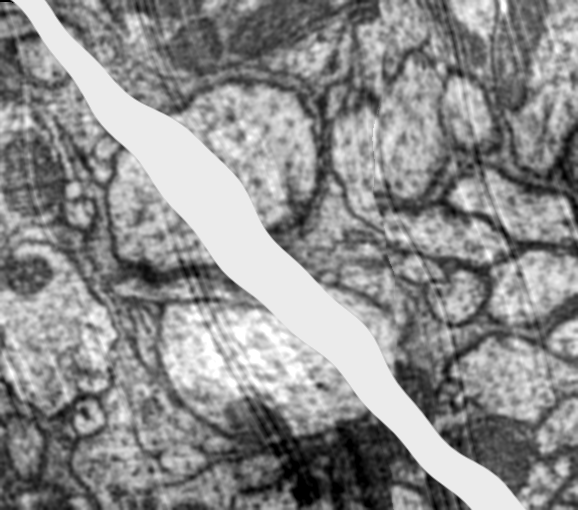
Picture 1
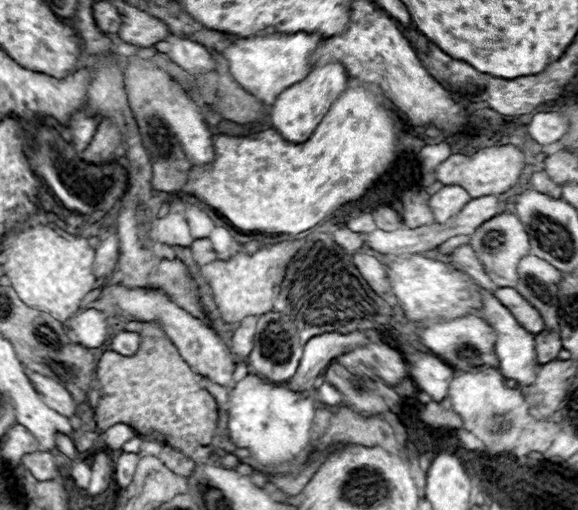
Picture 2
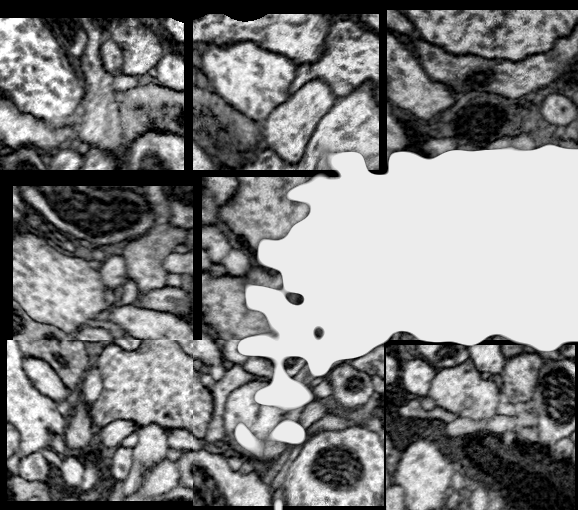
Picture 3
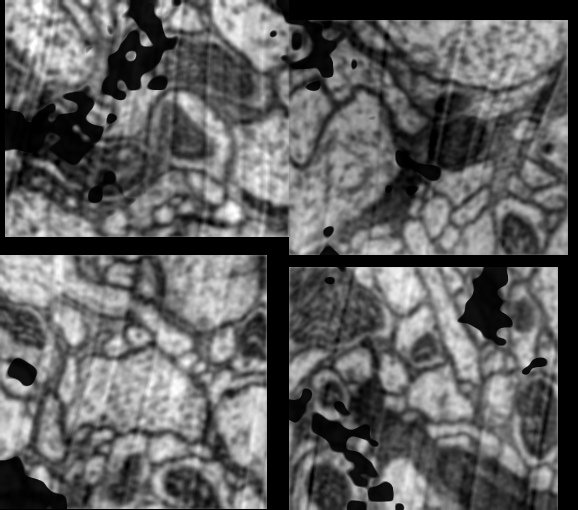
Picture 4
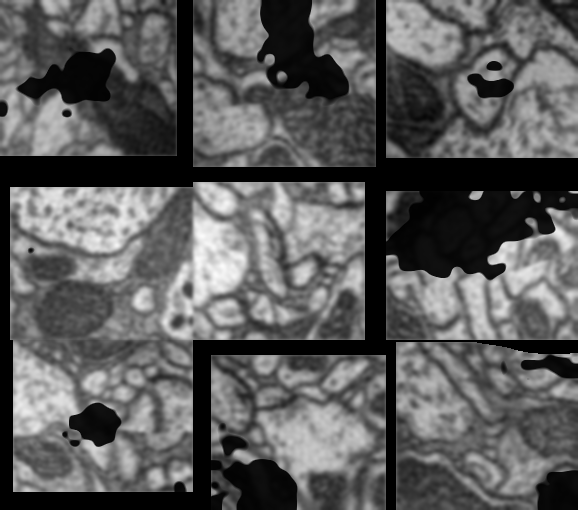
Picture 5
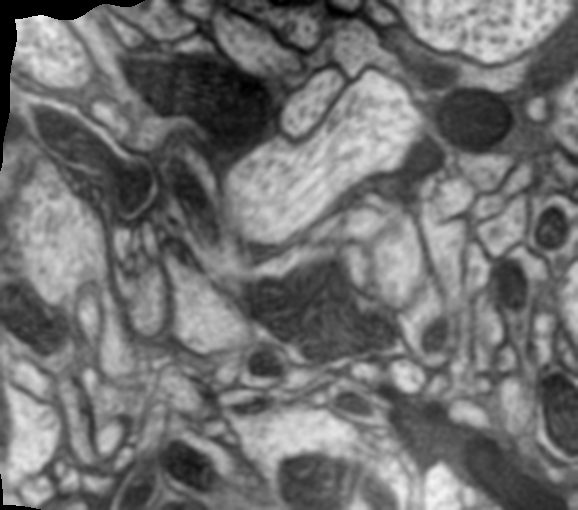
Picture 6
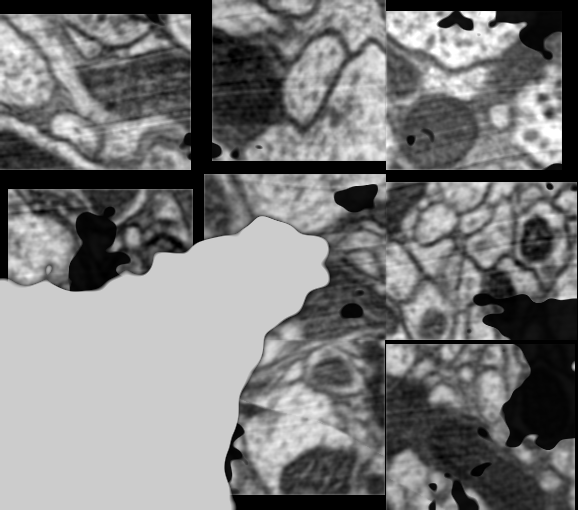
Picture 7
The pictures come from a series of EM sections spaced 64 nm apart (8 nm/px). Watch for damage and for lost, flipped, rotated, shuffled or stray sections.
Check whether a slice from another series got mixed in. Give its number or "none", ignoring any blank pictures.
1

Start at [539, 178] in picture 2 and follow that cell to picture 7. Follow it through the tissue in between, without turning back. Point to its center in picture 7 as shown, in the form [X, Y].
[530, 195]

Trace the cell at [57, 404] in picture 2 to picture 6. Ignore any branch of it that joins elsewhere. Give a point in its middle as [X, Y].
[38, 382]

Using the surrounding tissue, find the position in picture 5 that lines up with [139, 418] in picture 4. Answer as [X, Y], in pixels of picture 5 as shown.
[358, 259]

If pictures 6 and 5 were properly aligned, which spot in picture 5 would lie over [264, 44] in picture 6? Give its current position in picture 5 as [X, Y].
[416, 21]

